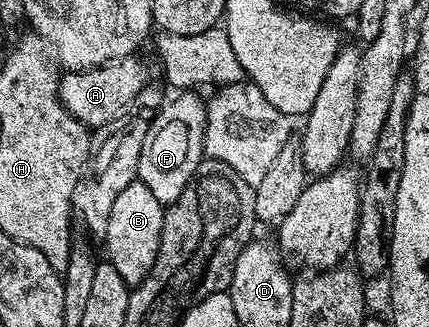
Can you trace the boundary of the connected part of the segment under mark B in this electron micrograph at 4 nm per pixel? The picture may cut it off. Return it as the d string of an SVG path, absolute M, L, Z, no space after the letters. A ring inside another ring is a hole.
M135 180L117 195L113 202L113 211L109 214L109 231L105 238L107 244L106 260L121 274L121 279L129 287L139 285L149 275L153 263L157 259L157 251L161 243L161 227L165 206L153 196L153 191L145 187L141 180Z

